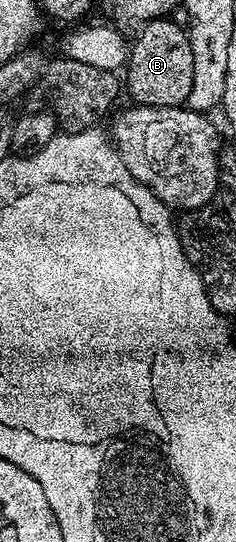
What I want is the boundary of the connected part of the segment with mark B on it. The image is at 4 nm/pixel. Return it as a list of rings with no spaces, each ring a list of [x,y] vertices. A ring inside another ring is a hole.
[[[172,17],[149,19],[139,28],[140,36],[136,43],[131,44],[126,72],[128,71],[128,83],[126,79],[126,91],[132,94],[131,102],[146,107],[178,107],[187,104],[190,97],[190,85],[194,85],[194,53],[188,40],[187,30],[172,20]]]

